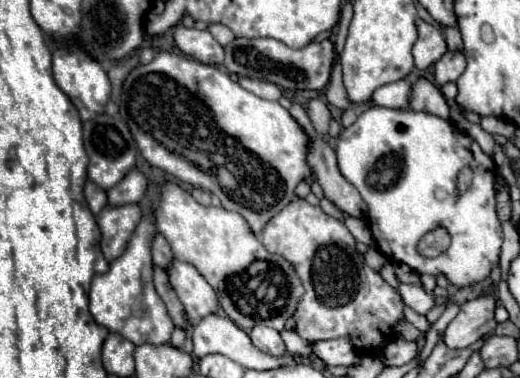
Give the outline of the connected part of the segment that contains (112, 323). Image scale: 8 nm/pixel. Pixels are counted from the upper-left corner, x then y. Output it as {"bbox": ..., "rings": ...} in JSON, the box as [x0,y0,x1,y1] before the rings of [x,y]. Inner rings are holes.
{"bbox":[89,215,175,345],"rings":[[[149,215],[137,225],[135,235],[131,237],[125,253],[111,263],[107,273],[95,275],[89,289],[89,307],[91,307],[93,319],[99,325],[107,327],[109,331],[115,331],[123,335],[125,339],[133,341],[135,345],[169,343],[171,331],[175,327],[163,301],[153,289],[153,269],[151,269],[153,267],[153,261],[151,261],[153,233],[155,233],[155,221],[153,221],[153,215]],[[127,307],[133,307],[129,315],[127,315]]]}

